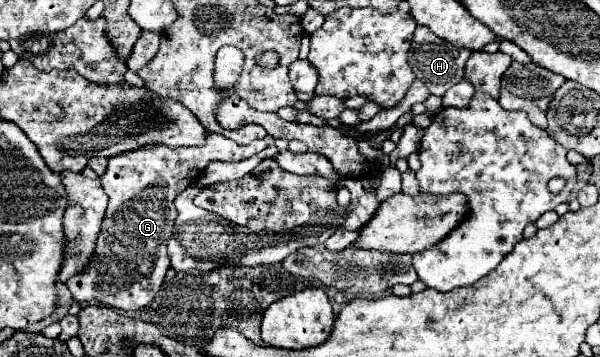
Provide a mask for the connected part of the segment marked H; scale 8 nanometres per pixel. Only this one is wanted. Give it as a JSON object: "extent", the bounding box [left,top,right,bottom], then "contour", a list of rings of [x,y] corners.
{"extent":[407,25,471,95],"contour":[[[417,25],[407,59],[409,59],[409,67],[413,69],[415,77],[421,79],[431,93],[443,95],[449,87],[453,87],[457,81],[463,79],[463,67],[465,67],[465,61],[469,59],[469,55],[471,55],[471,49],[455,47],[455,45],[447,43],[445,39],[437,37],[435,33],[431,33],[425,25]]]}

